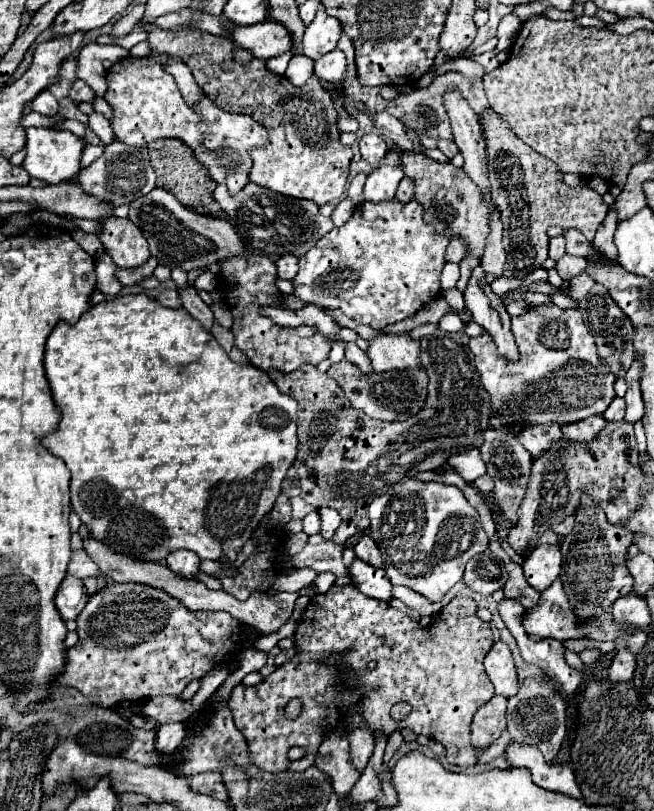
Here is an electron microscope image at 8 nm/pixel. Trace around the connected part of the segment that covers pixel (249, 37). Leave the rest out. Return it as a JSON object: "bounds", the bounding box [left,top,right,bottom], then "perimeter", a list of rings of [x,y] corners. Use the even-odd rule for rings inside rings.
{"bounds":[228,21,292,59],"perimeter":[[[260,21],[254,25],[228,25],[232,41],[248,49],[258,59],[270,59],[292,51],[292,37],[276,21]]]}

